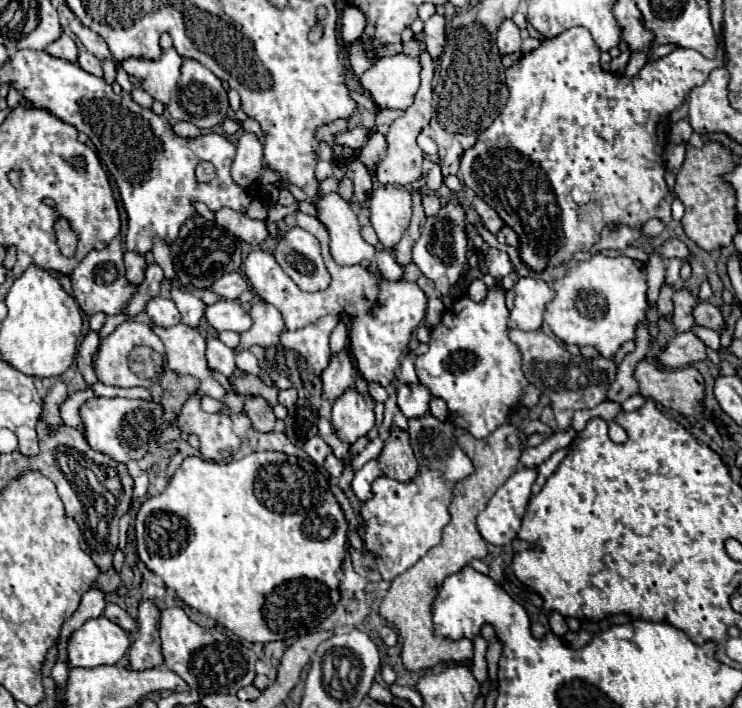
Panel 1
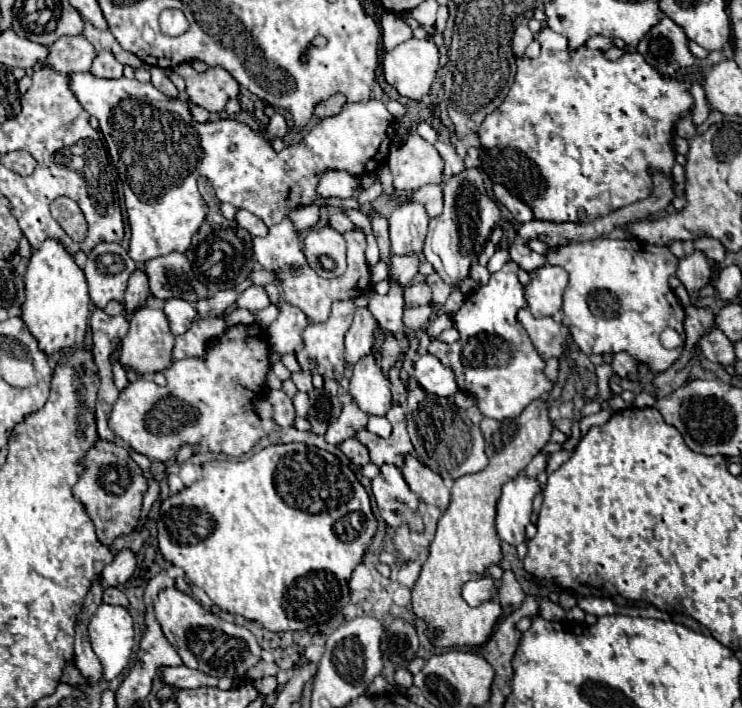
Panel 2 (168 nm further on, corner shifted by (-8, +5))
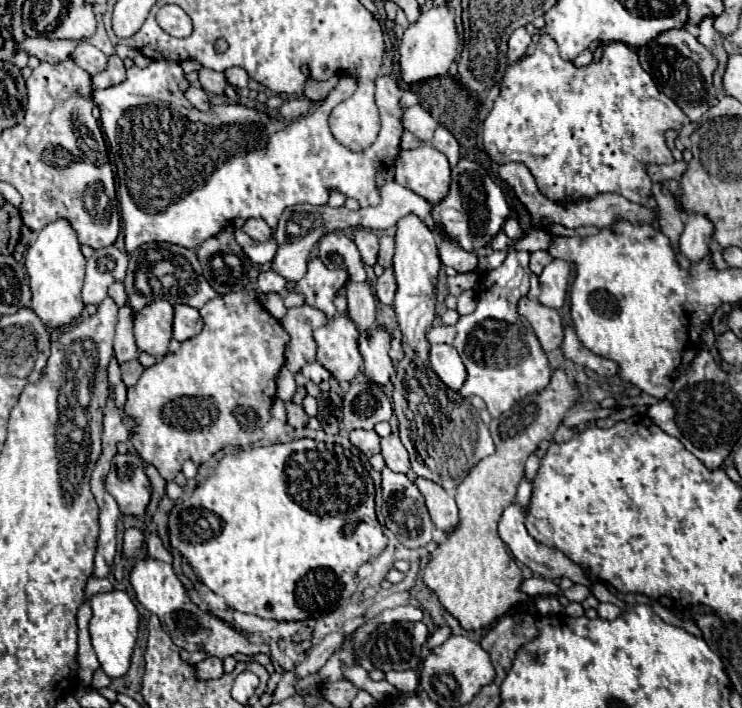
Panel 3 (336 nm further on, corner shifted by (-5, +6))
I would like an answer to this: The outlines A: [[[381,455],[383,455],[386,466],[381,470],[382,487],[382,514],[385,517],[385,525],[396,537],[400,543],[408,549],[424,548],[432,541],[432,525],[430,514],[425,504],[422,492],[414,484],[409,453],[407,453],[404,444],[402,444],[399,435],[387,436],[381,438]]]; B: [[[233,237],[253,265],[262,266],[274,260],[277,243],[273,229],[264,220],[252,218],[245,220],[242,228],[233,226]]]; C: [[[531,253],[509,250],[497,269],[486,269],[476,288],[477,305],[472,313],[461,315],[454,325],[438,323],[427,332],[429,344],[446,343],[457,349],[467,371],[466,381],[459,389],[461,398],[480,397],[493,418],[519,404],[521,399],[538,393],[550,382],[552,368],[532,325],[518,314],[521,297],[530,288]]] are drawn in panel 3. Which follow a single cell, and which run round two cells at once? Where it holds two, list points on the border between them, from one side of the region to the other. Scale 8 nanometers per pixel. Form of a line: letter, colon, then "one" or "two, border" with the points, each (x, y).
A: two, border (385, 467), (387, 466), (393, 472), (411, 475)
B: two, border (240, 228), (251, 238), (260, 242), (272, 238)
C: one

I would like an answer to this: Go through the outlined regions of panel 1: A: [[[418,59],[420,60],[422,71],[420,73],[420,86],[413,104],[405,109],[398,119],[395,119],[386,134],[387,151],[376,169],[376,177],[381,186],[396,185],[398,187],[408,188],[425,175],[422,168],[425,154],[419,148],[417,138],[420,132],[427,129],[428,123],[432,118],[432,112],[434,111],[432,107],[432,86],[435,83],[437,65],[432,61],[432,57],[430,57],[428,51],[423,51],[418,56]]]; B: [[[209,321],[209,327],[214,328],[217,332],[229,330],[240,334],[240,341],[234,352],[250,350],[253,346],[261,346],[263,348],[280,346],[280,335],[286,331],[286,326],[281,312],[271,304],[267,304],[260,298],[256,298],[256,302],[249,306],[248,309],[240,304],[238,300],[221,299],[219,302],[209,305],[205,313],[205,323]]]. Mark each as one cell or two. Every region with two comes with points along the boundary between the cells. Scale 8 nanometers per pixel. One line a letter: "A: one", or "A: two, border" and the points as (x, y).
A: one
B: two, border (248, 309), (247, 312), (251, 317), (251, 325), (240, 334)

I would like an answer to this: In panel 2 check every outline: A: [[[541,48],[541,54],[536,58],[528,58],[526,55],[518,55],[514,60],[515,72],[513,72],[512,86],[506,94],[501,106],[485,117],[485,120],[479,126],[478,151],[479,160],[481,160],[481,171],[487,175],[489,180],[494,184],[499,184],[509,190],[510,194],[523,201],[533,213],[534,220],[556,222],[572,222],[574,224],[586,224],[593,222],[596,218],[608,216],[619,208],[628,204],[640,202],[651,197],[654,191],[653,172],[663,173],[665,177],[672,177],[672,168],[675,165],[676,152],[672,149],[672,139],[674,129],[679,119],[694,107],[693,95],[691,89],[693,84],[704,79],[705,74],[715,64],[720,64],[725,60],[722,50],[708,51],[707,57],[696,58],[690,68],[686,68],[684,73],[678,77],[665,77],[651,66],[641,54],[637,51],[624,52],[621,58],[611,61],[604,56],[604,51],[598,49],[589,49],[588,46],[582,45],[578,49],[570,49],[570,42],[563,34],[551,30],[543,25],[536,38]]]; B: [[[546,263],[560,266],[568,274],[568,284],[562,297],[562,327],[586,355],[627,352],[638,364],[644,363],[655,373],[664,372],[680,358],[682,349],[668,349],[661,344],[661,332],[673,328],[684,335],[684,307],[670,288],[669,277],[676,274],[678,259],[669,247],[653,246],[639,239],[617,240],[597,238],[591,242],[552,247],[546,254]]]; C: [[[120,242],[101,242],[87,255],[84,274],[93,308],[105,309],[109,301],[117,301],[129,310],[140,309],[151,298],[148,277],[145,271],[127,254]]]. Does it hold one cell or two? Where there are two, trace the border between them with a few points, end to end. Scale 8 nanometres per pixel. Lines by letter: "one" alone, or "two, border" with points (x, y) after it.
A: one
B: one
C: two, border (136, 265), (128, 276), (122, 303)

